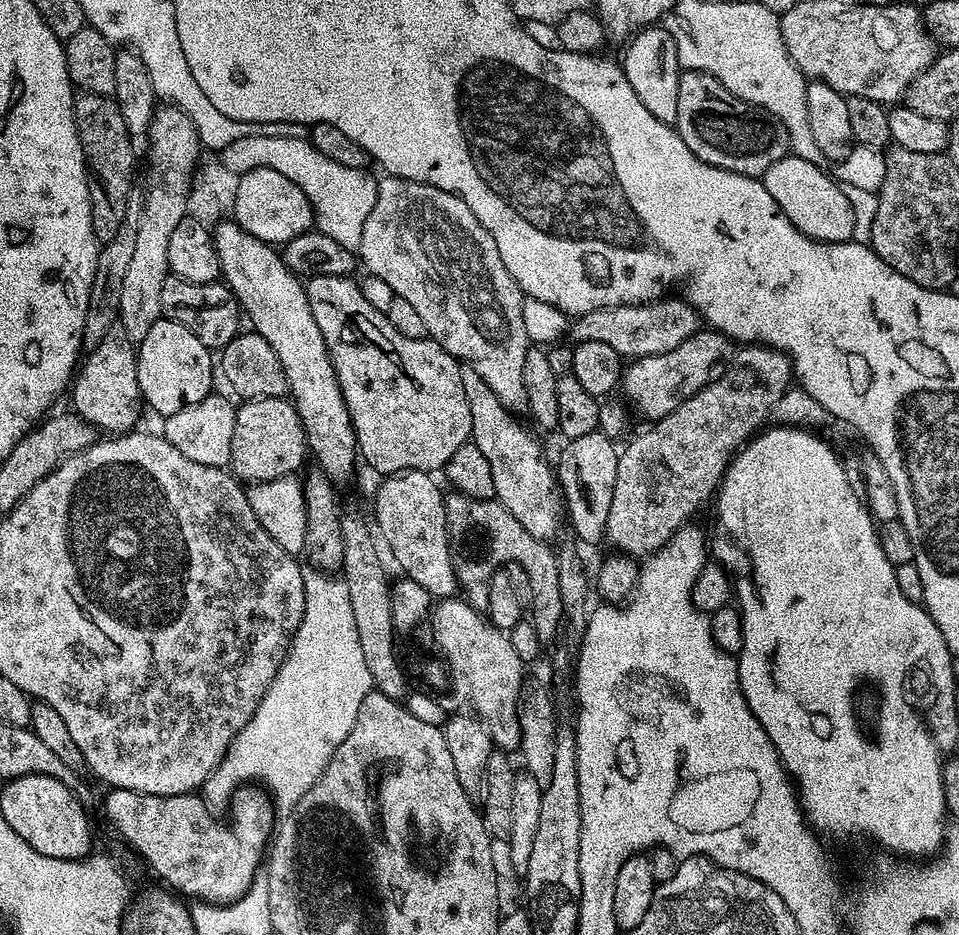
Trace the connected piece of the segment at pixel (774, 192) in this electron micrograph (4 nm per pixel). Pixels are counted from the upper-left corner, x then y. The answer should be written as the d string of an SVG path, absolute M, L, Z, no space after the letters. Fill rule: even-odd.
M789 154L778 162L774 162L774 166L770 166L770 170L764 172L762 179L766 190L770 190L770 194L776 199L776 207L780 209L780 213L790 218L790 222L794 222L794 226L802 230L802 234L806 234L812 240L824 240L828 244L842 244L852 239L855 216L839 183L827 171L824 173L824 170L819 164L806 162L806 158Z

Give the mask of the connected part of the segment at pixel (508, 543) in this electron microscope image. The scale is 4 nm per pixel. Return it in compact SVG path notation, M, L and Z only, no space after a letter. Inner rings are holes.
M453 491L445 495L444 505L448 523L448 549L463 599L477 610L487 609L490 578L510 561L518 562L526 571L530 583L528 619L536 630L540 644L548 646L552 643L564 617L562 594L559 593L557 551L547 541L527 533L523 525L497 500L479 500Z

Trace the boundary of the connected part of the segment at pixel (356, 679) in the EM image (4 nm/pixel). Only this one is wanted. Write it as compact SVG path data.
M311 566L304 568L304 589L306 606L302 622L288 647L288 656L282 662L274 682L266 690L258 710L242 726L234 738L222 762L208 775L202 789L202 799L213 813L227 809L232 803L232 795L241 786L255 782L263 786L273 805L284 814L291 813L296 803L312 789L315 782L326 770L330 758L338 746L350 734L354 718L358 718L358 706L362 698L373 691L370 670L366 670L366 658L362 658L362 645L358 642L358 626L354 626L354 609L350 607L350 590L347 580L336 574L319 572Z

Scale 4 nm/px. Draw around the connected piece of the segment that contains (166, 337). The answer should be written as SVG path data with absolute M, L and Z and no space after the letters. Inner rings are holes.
M163 318L156 320L146 333L146 338L138 342L136 348L138 366L138 386L143 403L153 408L160 418L178 414L186 406L202 402L202 398L213 395L212 372L214 376L214 356L186 326Z

